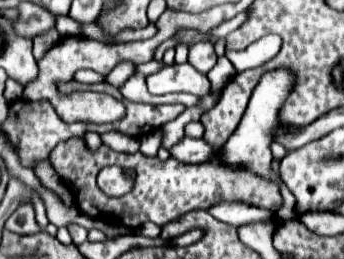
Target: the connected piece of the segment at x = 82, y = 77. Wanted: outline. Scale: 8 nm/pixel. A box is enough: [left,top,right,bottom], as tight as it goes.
[75,70,103,84]

